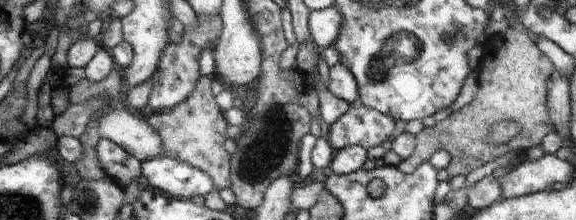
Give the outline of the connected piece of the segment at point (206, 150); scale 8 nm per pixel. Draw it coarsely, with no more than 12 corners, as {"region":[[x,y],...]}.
{"region":[[215,76],[173,109],[148,112],[162,154],[232,189]]}

